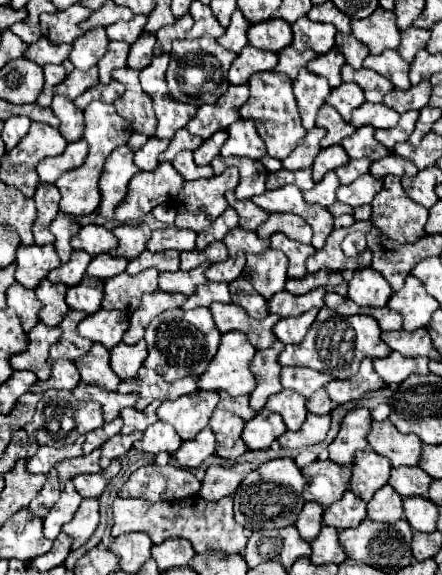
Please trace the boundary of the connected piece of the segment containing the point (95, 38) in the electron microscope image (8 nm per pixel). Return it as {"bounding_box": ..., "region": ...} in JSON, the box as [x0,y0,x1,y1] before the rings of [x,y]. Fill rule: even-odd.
{"bounding_box":[70,28,108,70],"region":[[[94,28],[84,32],[80,38],[74,40],[72,52],[70,52],[70,62],[78,70],[88,70],[96,66],[96,62],[106,54],[108,50],[108,36],[104,28]]]}

